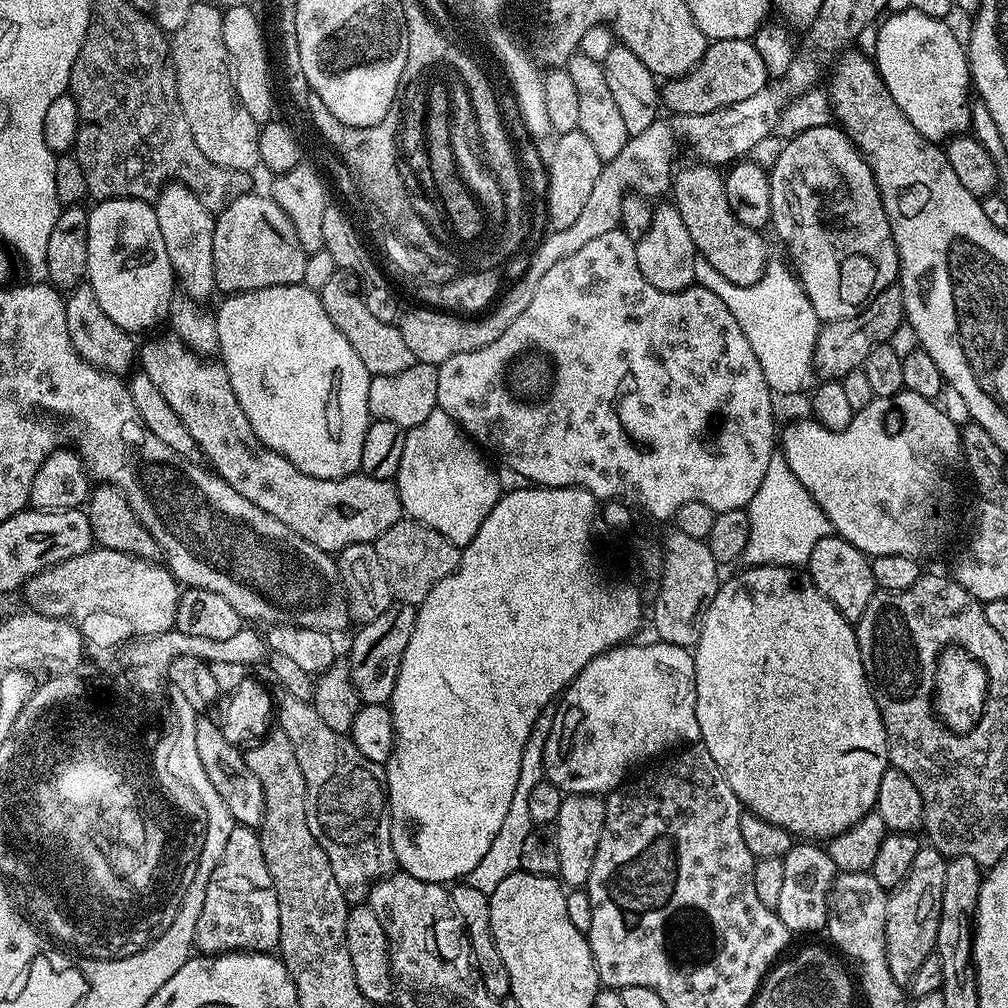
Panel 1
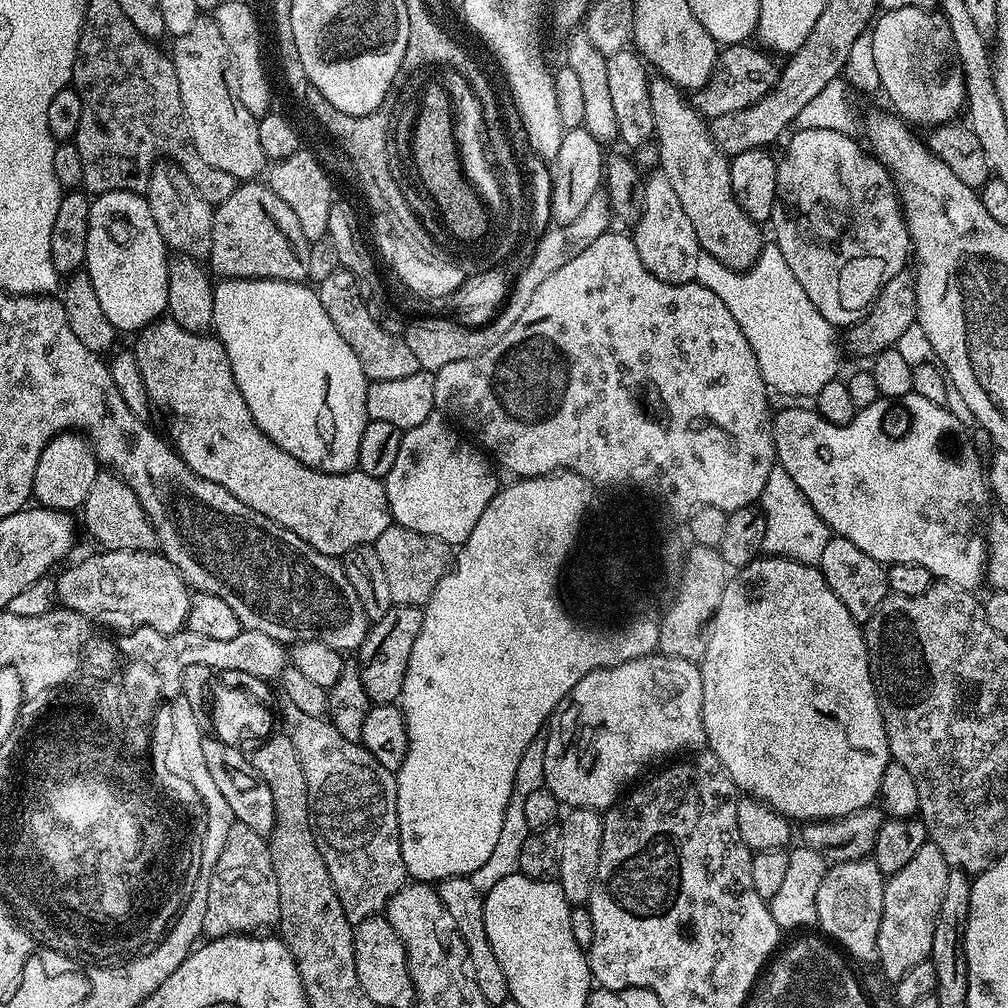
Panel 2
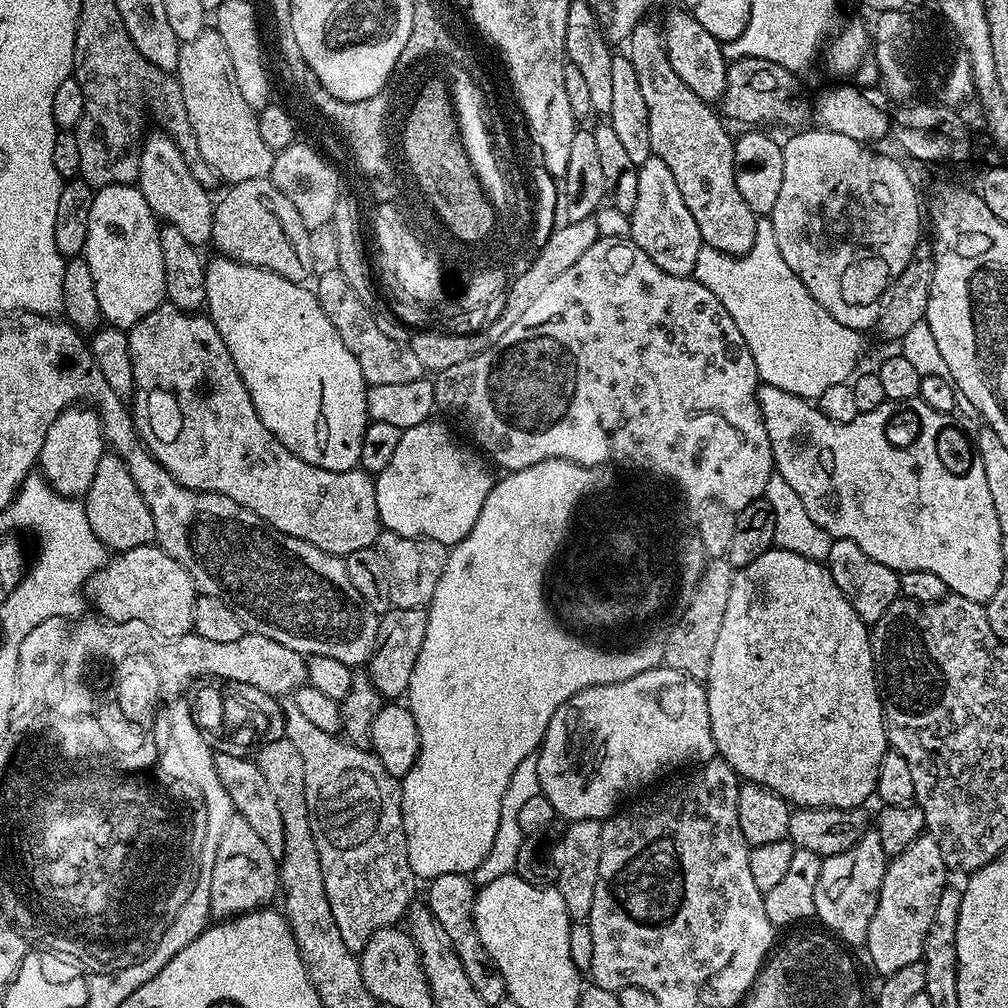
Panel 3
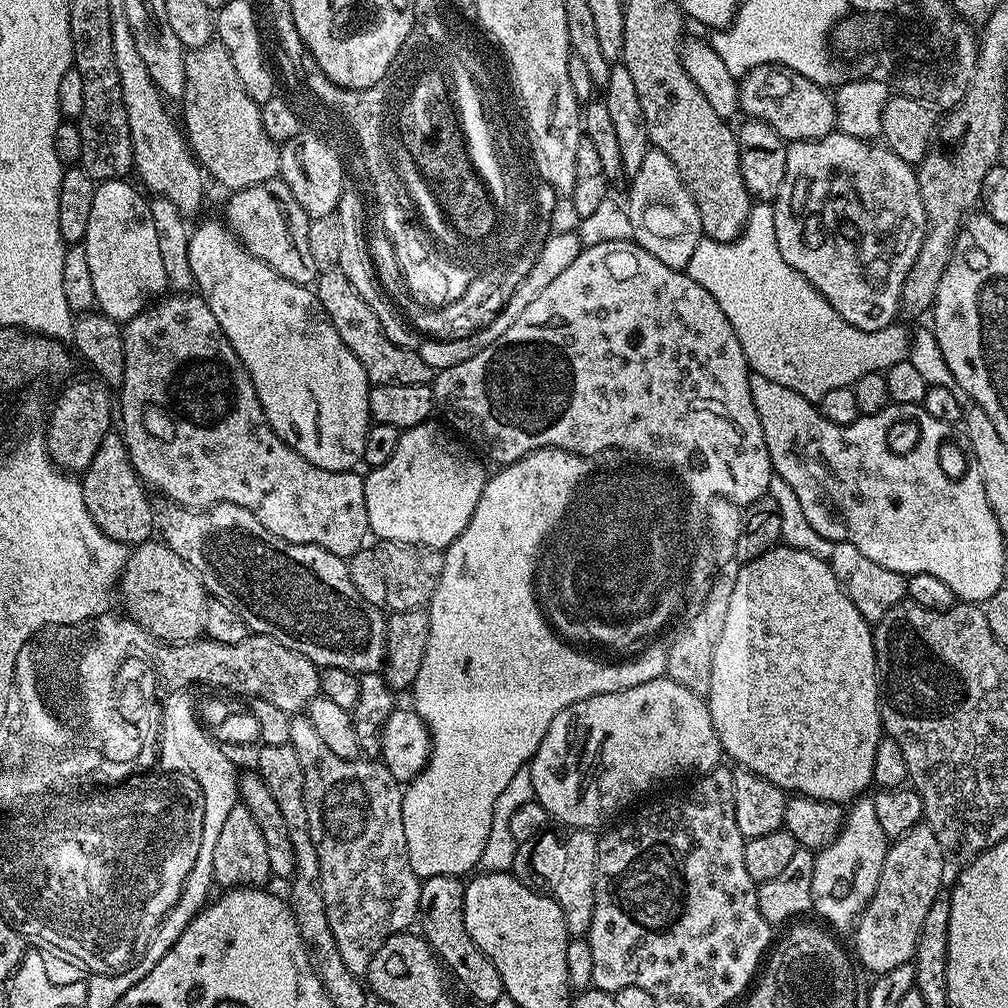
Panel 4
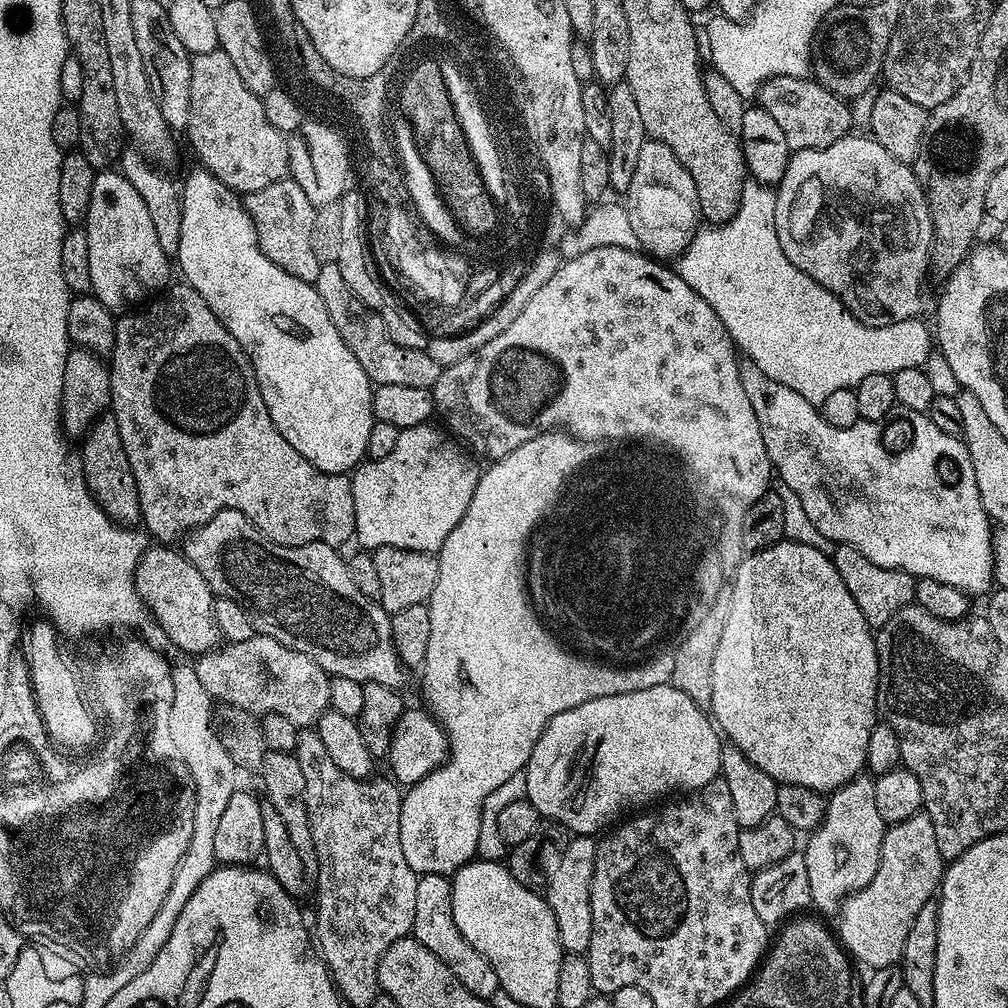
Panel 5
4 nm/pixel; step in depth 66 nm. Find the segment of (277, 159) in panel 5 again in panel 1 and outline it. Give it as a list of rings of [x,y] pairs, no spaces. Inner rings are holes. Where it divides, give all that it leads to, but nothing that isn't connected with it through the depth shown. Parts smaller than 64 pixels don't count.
[[[193,3],[190,14],[186,14],[186,22],[170,36],[172,69],[176,75],[178,102],[190,126],[190,134],[194,134],[194,142],[198,142],[198,150],[202,150],[210,162],[218,162],[218,166],[251,173],[252,167],[260,164],[260,125],[250,118],[232,85],[226,38],[222,38],[223,17],[219,7]]]

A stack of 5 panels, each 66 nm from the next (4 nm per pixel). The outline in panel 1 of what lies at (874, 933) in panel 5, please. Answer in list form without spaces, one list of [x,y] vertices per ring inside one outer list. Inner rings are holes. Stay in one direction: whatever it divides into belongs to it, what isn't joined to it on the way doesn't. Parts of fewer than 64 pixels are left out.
[[[921,846],[918,854],[914,854],[910,874],[906,874],[899,886],[891,889],[886,906],[886,960],[890,962],[894,982],[907,986],[914,974],[918,974],[922,961],[936,951],[947,865],[948,860],[936,848]]]

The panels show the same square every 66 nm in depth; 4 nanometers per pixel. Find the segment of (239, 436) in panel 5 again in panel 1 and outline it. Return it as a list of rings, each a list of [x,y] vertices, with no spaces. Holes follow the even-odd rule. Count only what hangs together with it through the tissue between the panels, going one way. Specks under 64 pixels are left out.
[[[165,334],[165,336],[156,336],[145,344],[141,343],[138,348],[138,364],[146,374],[150,374],[150,382],[158,386],[162,398],[166,398],[170,406],[174,406],[174,414],[178,414],[186,430],[190,430],[190,438],[194,438],[199,455],[209,460],[207,463],[211,471],[223,478],[230,486],[234,486],[234,490],[238,490],[242,498],[254,502],[258,510],[266,510],[266,514],[278,518],[282,526],[290,526],[294,534],[306,538],[306,542],[318,546],[318,550],[338,554],[346,546],[373,543],[404,516],[404,507],[392,480],[379,480],[363,474],[329,480],[314,478],[310,474],[302,474],[302,470],[298,470],[294,462],[287,460],[281,452],[267,448],[254,434],[242,406],[238,406],[238,398],[230,386],[230,378],[223,363],[201,358],[197,352],[188,349],[177,336]]]

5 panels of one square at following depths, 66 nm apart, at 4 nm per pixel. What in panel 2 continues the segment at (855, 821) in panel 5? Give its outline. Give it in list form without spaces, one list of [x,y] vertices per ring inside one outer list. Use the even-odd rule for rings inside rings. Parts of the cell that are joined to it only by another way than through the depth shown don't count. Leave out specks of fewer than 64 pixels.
[[[865,858],[832,864],[818,886],[816,900],[818,928],[821,928],[825,932],[821,933],[829,941],[839,945],[849,957],[857,956],[860,960],[870,962],[876,960],[885,879],[875,862],[871,858]]]

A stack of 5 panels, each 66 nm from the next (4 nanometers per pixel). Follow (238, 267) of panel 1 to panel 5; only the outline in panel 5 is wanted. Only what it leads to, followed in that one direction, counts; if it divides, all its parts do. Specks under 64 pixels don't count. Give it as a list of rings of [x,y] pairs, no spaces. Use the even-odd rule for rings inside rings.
[[[285,178],[266,186],[262,190],[254,190],[243,197],[244,209],[256,227],[260,249],[274,262],[274,266],[282,266],[286,274],[294,274],[294,278],[302,278],[302,282],[315,285],[320,269],[318,254],[314,254],[314,245],[310,234],[314,230],[314,214],[317,205],[306,198],[302,186],[290,178]]]

